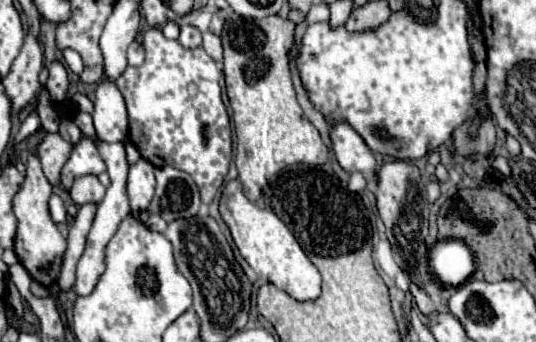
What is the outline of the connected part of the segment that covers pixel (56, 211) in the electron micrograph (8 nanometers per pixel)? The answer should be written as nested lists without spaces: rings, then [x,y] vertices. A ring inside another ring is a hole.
[[[58,195],[50,197],[50,215],[56,223],[66,223],[66,205]]]

